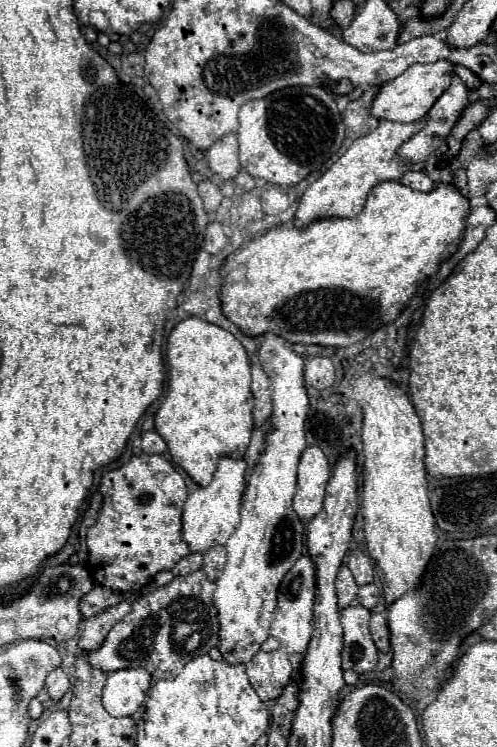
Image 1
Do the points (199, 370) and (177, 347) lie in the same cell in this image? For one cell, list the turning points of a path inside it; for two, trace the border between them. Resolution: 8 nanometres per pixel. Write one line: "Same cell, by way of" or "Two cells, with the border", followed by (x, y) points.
Same cell, by way of (200, 369)

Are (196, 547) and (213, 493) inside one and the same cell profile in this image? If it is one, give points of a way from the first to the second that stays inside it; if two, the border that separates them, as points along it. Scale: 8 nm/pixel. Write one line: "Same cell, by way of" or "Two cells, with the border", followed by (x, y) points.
Same cell, by way of (215, 515), (210, 502)

